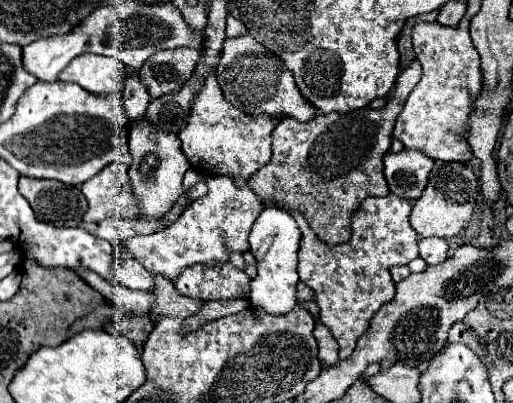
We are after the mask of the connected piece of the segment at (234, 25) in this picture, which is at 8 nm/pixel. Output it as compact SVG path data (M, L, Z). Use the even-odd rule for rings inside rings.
M230 16L226 20L226 36L228 38L236 38L236 36L244 36L244 34L246 34L246 26L238 18Z

